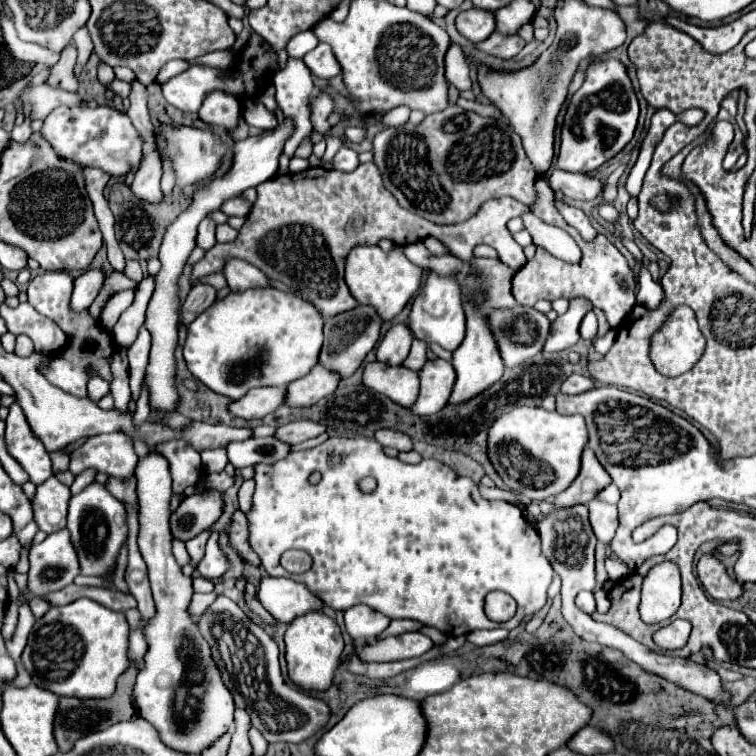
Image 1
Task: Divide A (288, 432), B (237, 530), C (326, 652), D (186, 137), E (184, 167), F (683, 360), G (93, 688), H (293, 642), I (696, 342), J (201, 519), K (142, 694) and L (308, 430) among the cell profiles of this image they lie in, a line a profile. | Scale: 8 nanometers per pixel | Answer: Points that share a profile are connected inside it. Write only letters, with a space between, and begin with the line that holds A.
A L
B
C H
D E
F I
G
J
K

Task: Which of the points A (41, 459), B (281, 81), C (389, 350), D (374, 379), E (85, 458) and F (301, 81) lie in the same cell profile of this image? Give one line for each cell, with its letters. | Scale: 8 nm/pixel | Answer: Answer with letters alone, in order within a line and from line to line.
A
B F
C
D
E

